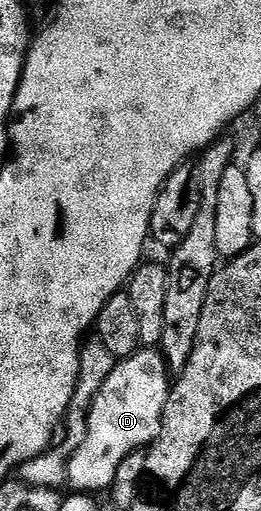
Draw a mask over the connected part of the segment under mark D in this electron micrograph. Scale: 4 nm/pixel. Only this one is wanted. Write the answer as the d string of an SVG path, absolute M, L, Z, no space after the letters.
M157 349L136 351L130 359L122 359L114 366L111 377L103 381L103 389L92 396L93 408L87 411L87 426L84 428L85 440L77 447L74 455L67 459L69 467L69 483L74 492L98 493L108 492L115 481L115 473L119 473L119 465L133 451L148 448L161 433L163 409L167 405L167 397L171 390L171 375L165 356Z

